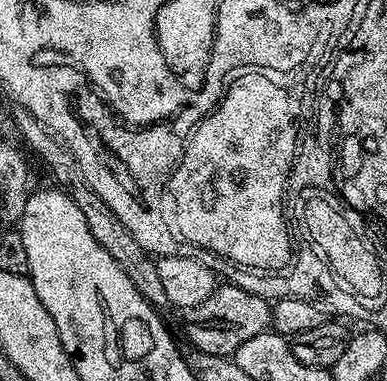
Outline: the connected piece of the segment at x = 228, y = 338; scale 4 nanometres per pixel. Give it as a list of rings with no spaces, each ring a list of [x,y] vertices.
[[[219,285],[203,303],[191,309],[188,316],[186,334],[190,337],[189,345],[196,350],[223,356],[234,355],[244,340],[267,333],[272,326],[271,303],[245,285]]]

